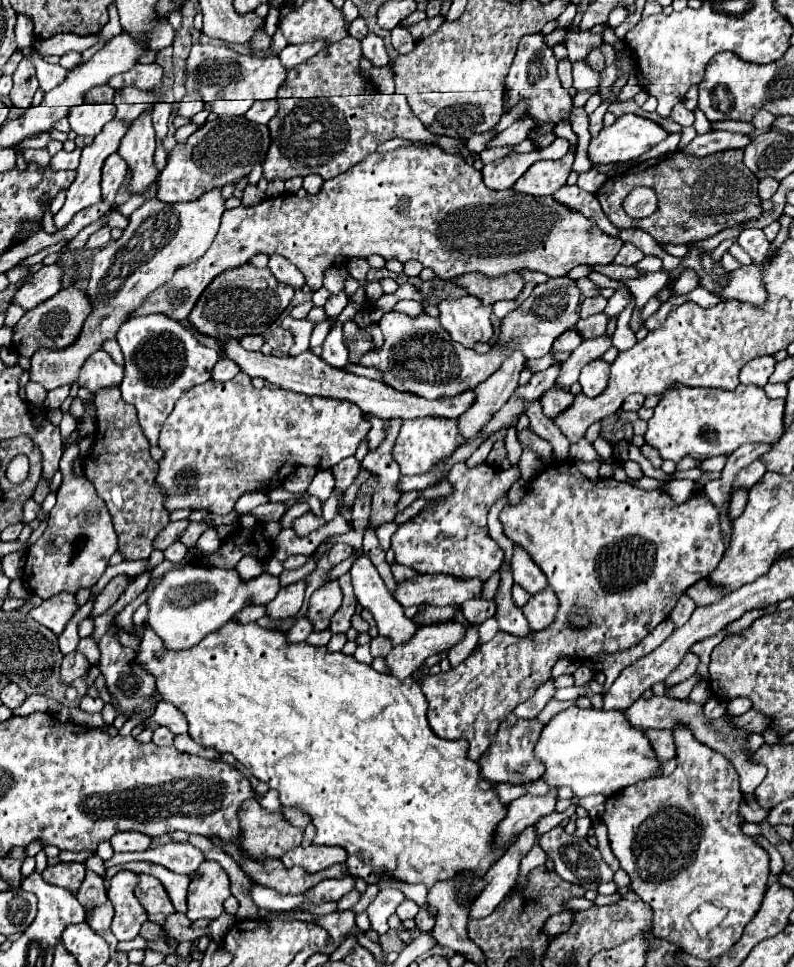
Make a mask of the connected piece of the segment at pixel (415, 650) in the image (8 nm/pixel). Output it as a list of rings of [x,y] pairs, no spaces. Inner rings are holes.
[[[454,621],[418,627],[418,631],[412,635],[412,641],[392,647],[392,651],[384,657],[388,671],[402,681],[412,675],[426,657],[460,643],[464,639],[464,633],[466,629],[462,629],[462,625]]]

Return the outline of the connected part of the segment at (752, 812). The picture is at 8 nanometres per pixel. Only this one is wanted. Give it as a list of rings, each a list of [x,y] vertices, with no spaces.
[[[746,795],[742,801],[740,801],[740,815],[744,817],[744,821],[748,823],[762,823],[768,815],[766,809],[760,809],[760,805],[756,803],[754,795]]]

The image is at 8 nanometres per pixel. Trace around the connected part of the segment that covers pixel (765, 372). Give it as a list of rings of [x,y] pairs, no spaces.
[[[772,355],[770,357],[756,357],[756,359],[748,361],[740,371],[740,383],[764,387],[768,383],[768,377],[772,375],[774,365],[776,365],[776,361]]]

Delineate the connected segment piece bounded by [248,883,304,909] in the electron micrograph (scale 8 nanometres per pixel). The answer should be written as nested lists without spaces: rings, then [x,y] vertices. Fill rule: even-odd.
[[[258,883],[250,885],[248,895],[256,907],[264,907],[264,909],[292,909],[292,907],[300,905],[300,901],[304,899],[302,895],[284,897],[284,895],[276,893],[274,889],[268,889],[268,887],[258,885]]]

